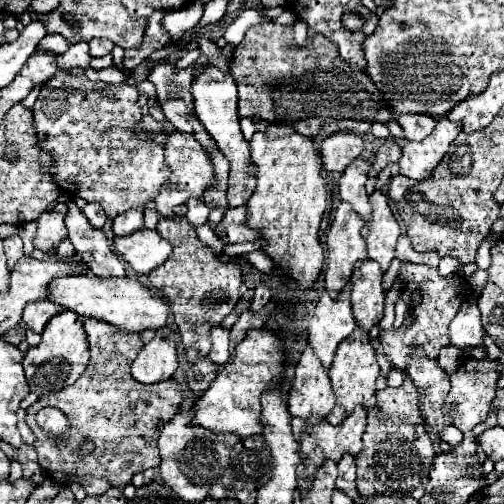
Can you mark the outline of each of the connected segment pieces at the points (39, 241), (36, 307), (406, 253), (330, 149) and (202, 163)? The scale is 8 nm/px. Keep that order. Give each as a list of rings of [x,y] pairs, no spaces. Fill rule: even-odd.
[[[57,202],[53,210],[41,212],[41,216],[37,218],[37,234],[33,240],[35,248],[47,250],[51,246],[57,246],[67,236],[67,228],[63,224],[65,212],[67,206],[63,202]]]
[[[29,302],[23,310],[23,322],[27,324],[27,328],[31,328],[33,332],[43,332],[45,324],[59,314],[63,308],[55,302]]]
[[[403,232],[401,236],[399,236],[399,242],[397,242],[397,258],[403,262],[403,260],[411,260],[411,262],[421,262],[421,254],[419,252],[415,252],[413,248],[411,248],[411,238]]]
[[[335,132],[321,142],[323,168],[327,172],[345,172],[345,168],[363,152],[363,140],[353,132]]]
[[[175,130],[165,140],[165,152],[167,152],[167,166],[171,166],[173,174],[171,174],[171,180],[167,180],[167,184],[163,186],[163,192],[159,192],[159,196],[155,198],[155,204],[157,204],[157,210],[165,218],[173,218],[175,206],[185,204],[189,198],[203,198],[205,190],[211,188],[211,184],[215,184],[215,170],[213,170],[213,162],[209,158],[207,150],[203,150],[197,144],[193,134]]]

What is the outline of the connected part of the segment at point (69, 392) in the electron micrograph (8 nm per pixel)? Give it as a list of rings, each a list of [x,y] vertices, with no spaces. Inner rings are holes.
[[[83,318],[83,330],[91,354],[83,376],[73,386],[63,388],[63,392],[43,394],[37,404],[29,406],[29,418],[25,416],[25,420],[37,436],[35,450],[47,476],[57,482],[79,482],[89,496],[99,496],[109,488],[123,490],[135,472],[159,466],[157,438],[163,424],[179,412],[183,392],[177,380],[145,386],[131,376],[131,364],[143,346],[139,334],[125,334],[117,326],[97,318]],[[45,406],[55,406],[69,416],[71,434],[67,442],[55,442],[35,424],[35,410]],[[85,440],[93,442],[95,448],[87,456],[79,456],[79,446]]]

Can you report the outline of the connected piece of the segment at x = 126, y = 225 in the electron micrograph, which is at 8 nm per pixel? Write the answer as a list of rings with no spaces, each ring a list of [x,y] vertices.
[[[127,210],[113,220],[115,236],[131,236],[143,228],[143,210]]]

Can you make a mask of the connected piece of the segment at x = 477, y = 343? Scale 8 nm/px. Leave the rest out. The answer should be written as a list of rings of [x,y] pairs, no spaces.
[[[471,298],[463,308],[459,308],[457,316],[449,324],[449,338],[451,344],[459,350],[471,350],[471,348],[485,348],[483,338],[483,326],[481,326],[481,314],[477,308],[477,302]]]

